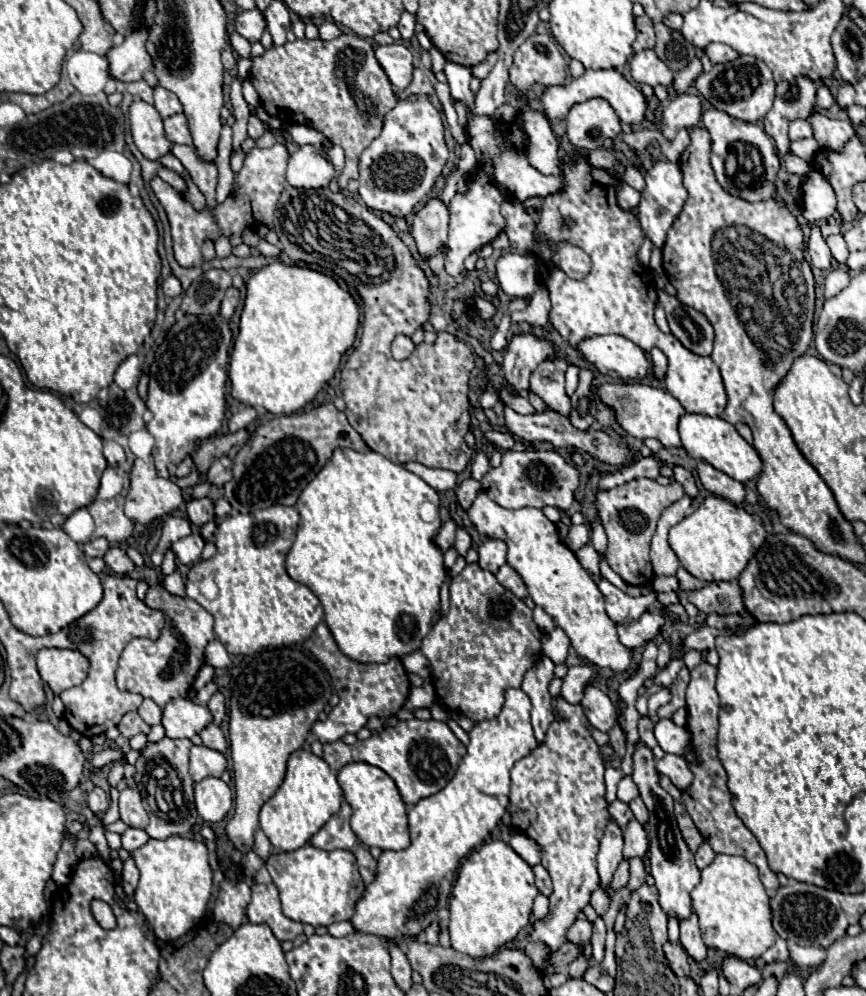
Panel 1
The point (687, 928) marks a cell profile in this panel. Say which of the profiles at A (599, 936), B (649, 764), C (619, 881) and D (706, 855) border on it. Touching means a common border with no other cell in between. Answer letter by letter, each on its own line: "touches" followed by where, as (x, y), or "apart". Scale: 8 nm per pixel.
A: apart
B: touches (686, 919)
C: apart
D: apart

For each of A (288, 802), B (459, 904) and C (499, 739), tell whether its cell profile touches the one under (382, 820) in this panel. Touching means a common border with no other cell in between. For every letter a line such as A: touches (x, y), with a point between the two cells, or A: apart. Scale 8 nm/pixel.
A: touches (339, 785)
B: apart
C: touches (409, 835)

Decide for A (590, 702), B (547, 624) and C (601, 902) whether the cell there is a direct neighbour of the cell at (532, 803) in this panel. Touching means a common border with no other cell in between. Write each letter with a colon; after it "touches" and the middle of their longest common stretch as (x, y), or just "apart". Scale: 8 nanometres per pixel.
A: touches (584, 715)
B: apart
C: touches (591, 894)

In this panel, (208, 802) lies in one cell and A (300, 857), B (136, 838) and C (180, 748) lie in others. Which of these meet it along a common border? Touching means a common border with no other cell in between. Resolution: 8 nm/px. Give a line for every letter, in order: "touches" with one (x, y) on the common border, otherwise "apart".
A: apart
B: apart
C: touches (194, 803)

